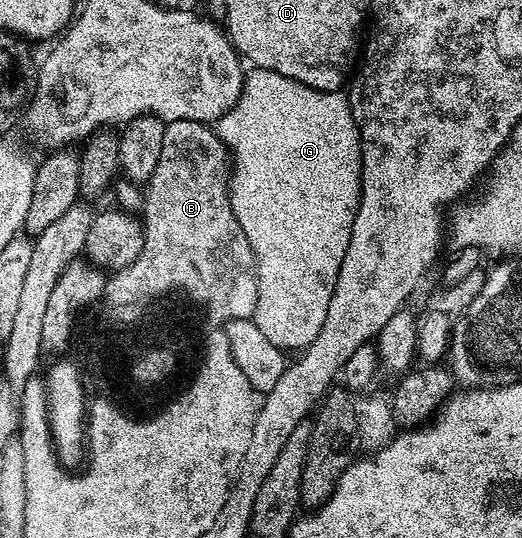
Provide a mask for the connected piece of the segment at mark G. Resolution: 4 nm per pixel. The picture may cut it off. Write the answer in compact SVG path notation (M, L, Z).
M249 68L244 74L244 86L238 103L230 111L226 111L214 122L216 134L230 154L230 196L232 210L246 231L246 239L250 239L250 247L256 260L258 275L258 307L255 323L261 328L263 335L272 344L283 351L303 351L308 344L315 341L318 331L322 331L322 323L326 323L326 307L330 307L330 299L334 295L334 283L338 279L338 271L342 267L342 259L346 255L346 247L350 243L350 235L354 227L354 215L360 205L360 172L362 171L362 155L360 154L360 132L354 123L352 108L343 92L323 93L314 87L306 87L286 75L278 75L278 71Z

